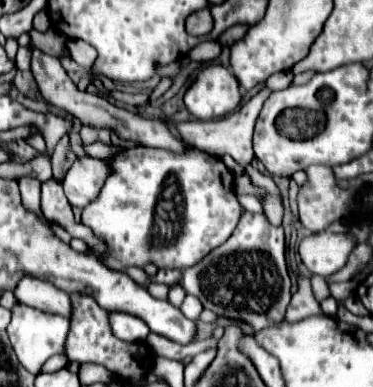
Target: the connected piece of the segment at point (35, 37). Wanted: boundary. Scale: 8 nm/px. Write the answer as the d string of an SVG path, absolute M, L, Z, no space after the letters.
M30 31L28 33L30 35L30 47L34 47L34 49L40 49L40 51L44 51L44 53L48 53L48 55L54 55L54 57L60 57L60 55L64 55L64 53L68 53L66 51L66 37L62 37L62 39L56 39L58 37L58 33L38 33L38 31Z

